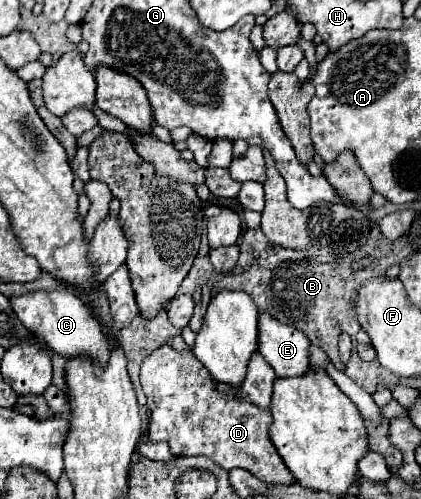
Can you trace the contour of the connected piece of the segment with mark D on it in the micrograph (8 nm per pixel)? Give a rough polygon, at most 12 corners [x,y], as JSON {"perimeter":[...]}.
{"perimeter":[[162,345],[140,383],[150,441],[264,483],[294,483],[270,411],[220,395]]}

